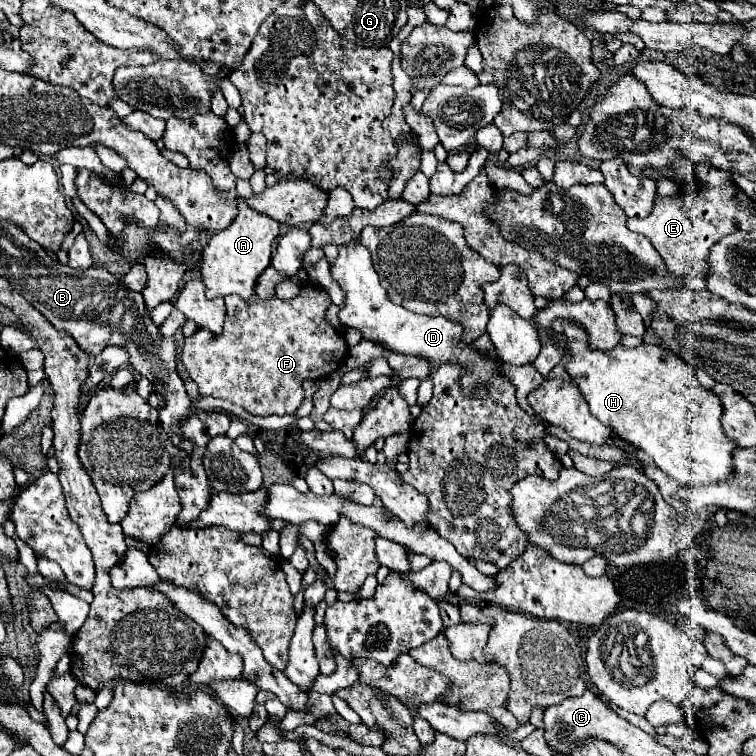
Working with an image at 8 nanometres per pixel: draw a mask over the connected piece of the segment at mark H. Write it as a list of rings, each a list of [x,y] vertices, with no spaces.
[[[564,319],[554,321],[548,331],[540,331],[540,339],[546,343],[558,333],[566,337],[558,345],[572,353],[566,369],[588,401],[592,415],[610,425],[620,439],[642,449],[664,473],[682,485],[724,483],[736,473],[732,453],[738,443],[724,435],[720,421],[722,403],[712,389],[696,381],[694,369],[682,357],[644,343],[634,349],[622,345],[612,351],[590,349],[586,333]]]

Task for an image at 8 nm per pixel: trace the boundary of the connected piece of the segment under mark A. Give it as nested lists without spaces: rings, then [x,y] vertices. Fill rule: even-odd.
[[[238,199],[238,215],[232,225],[220,235],[214,235],[204,249],[204,263],[200,267],[202,281],[206,285],[208,299],[236,293],[244,299],[256,295],[256,283],[262,271],[270,265],[272,243],[278,237],[278,223],[268,215],[252,211],[244,199]]]

